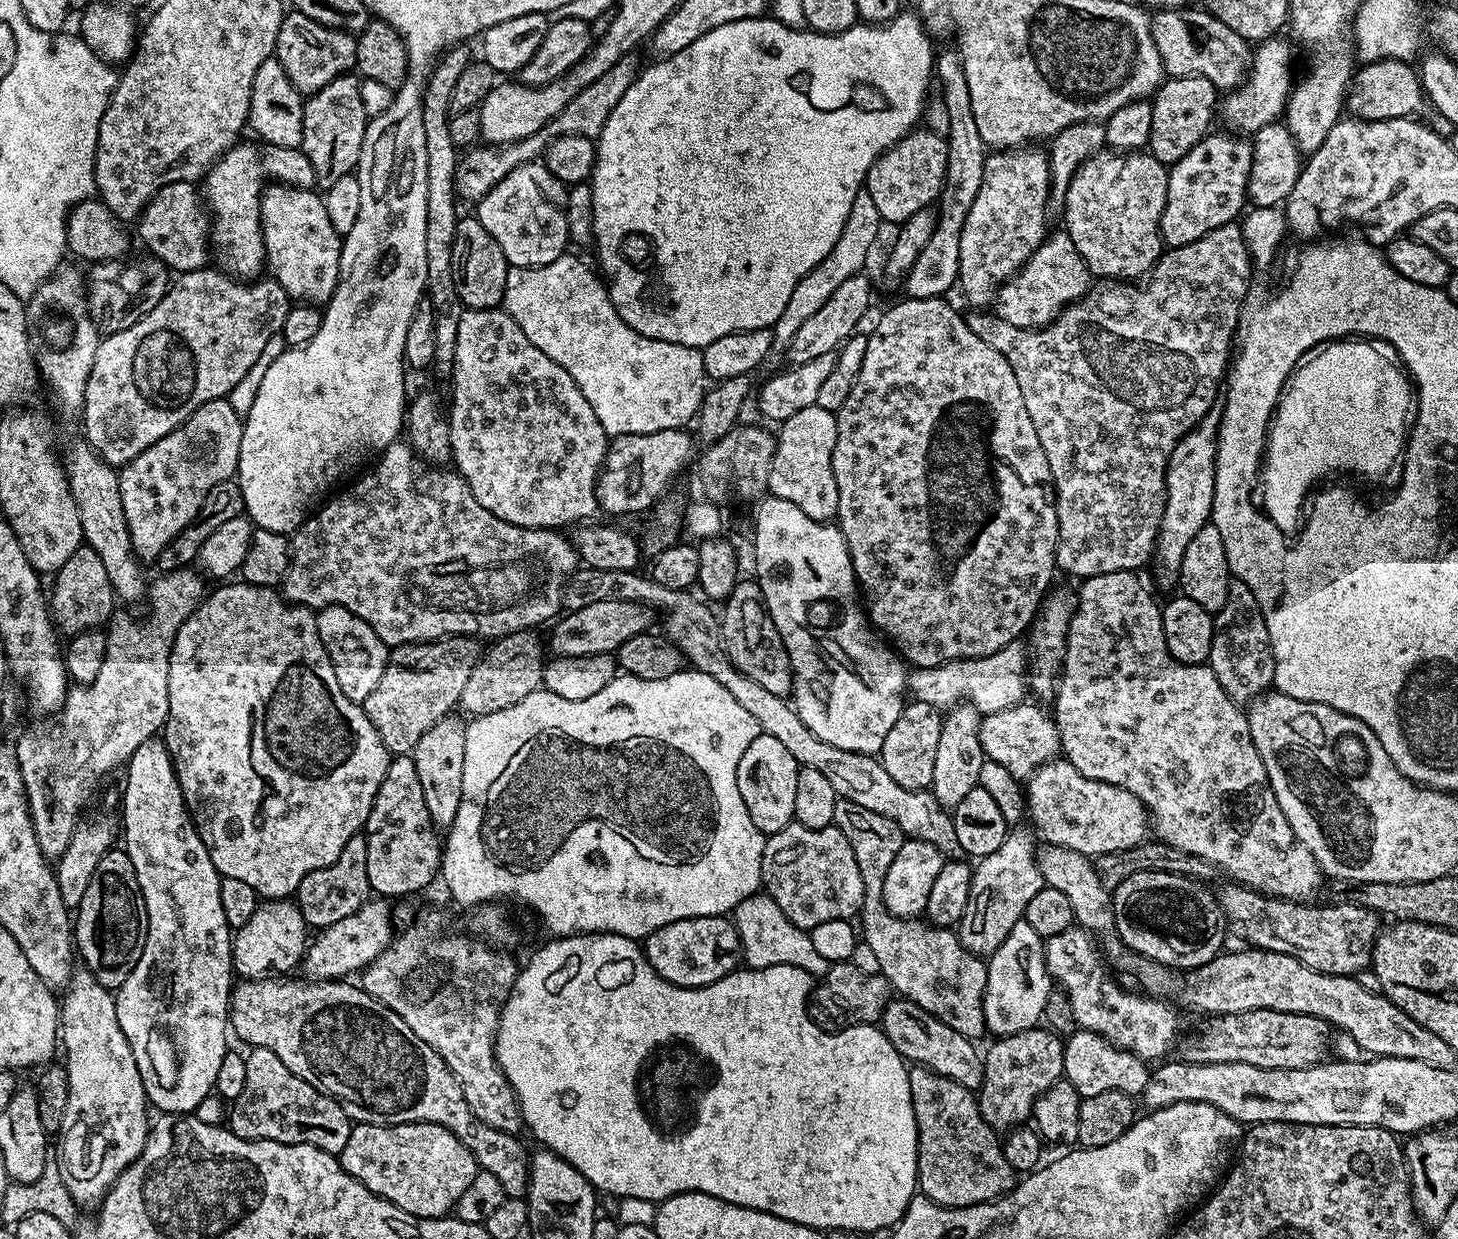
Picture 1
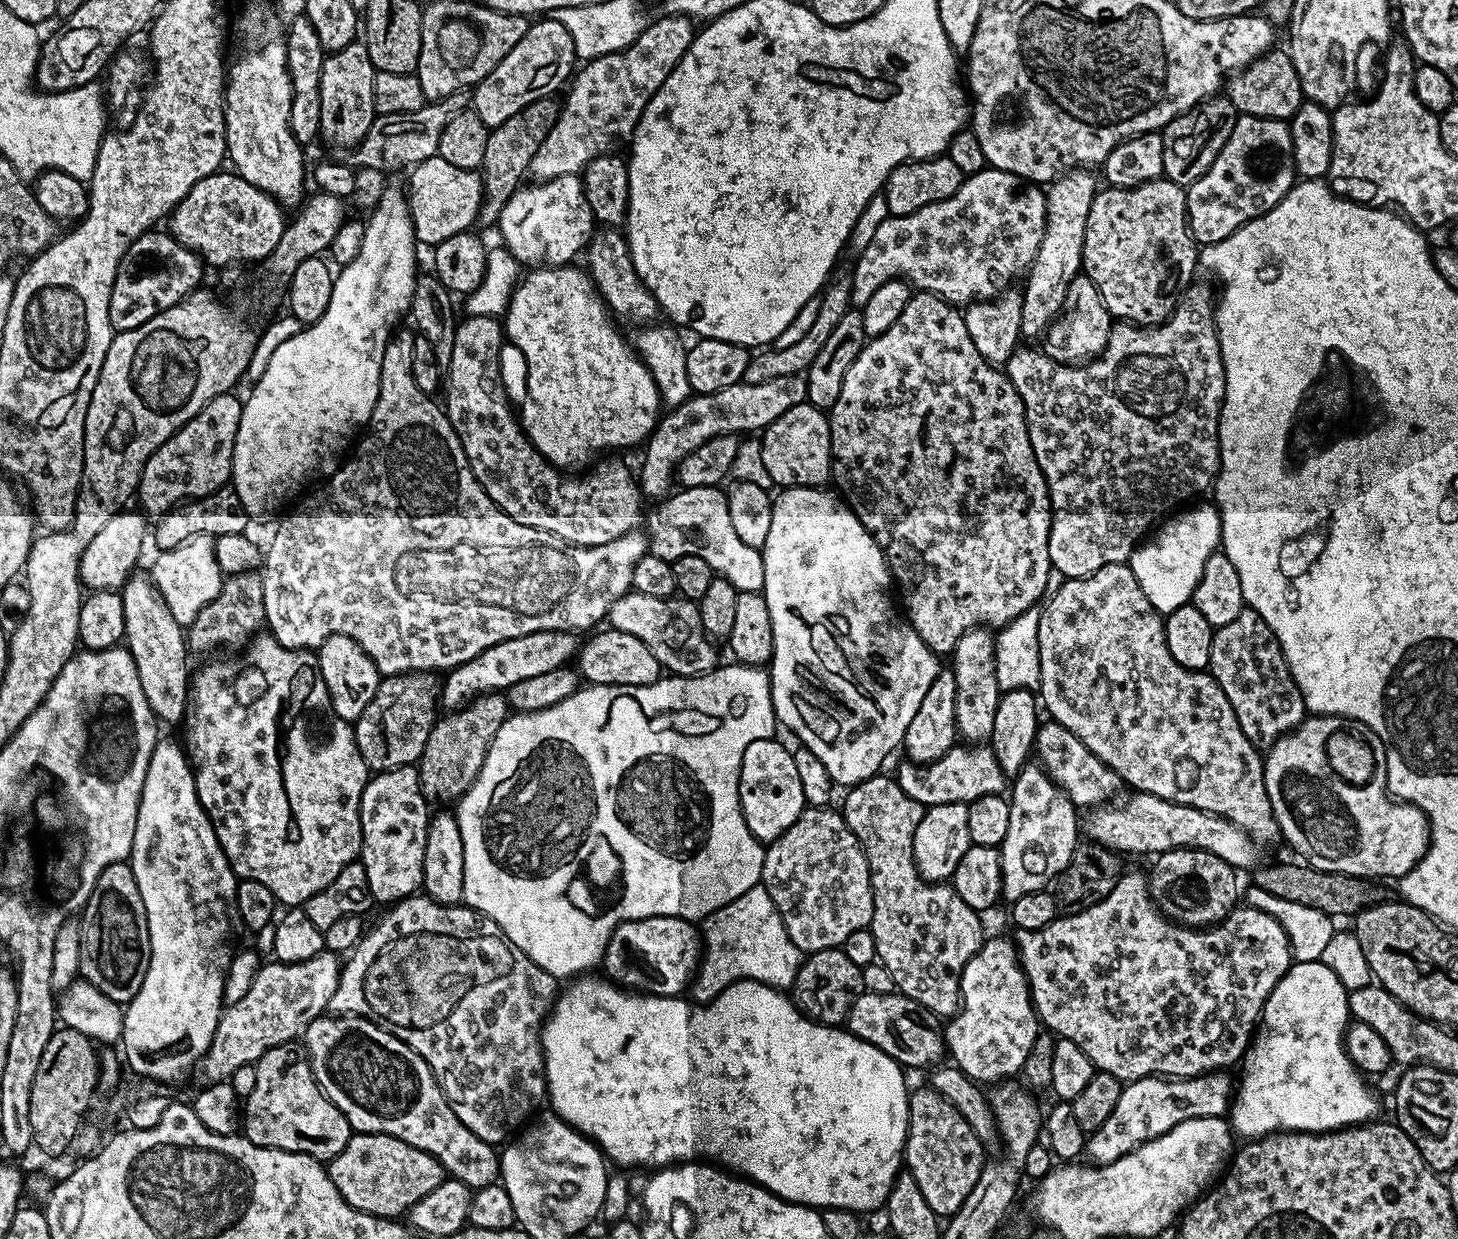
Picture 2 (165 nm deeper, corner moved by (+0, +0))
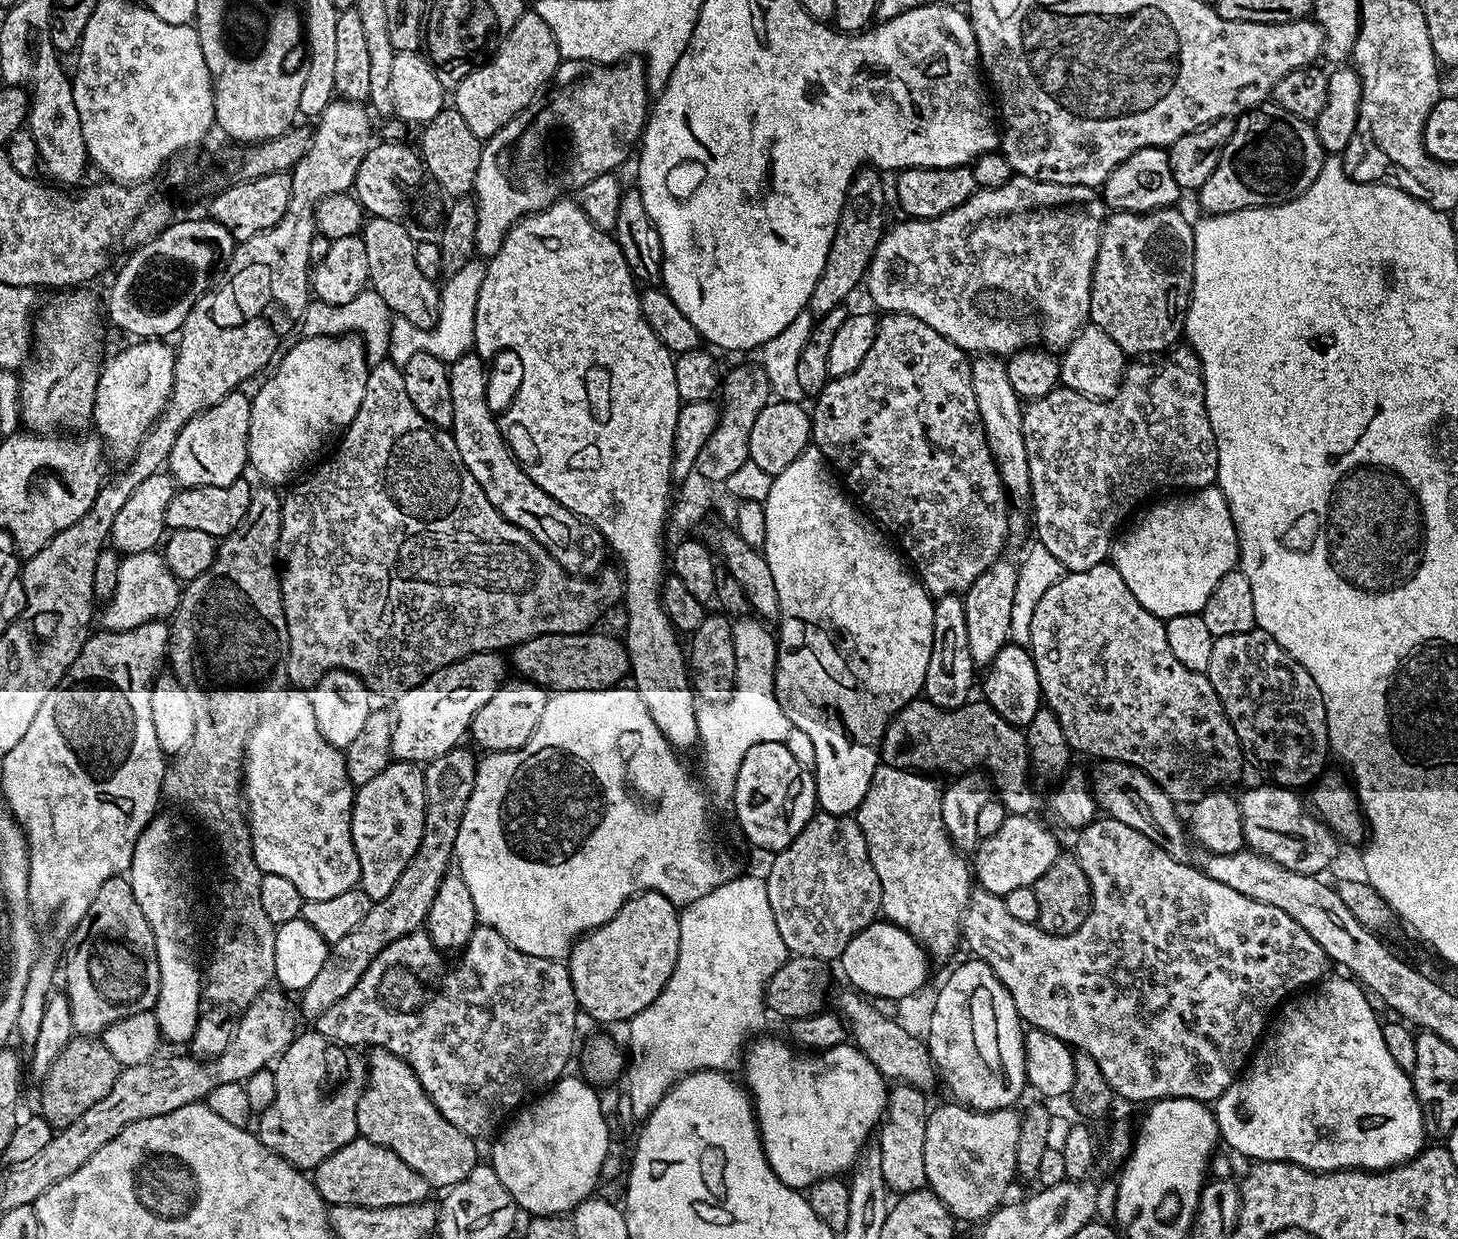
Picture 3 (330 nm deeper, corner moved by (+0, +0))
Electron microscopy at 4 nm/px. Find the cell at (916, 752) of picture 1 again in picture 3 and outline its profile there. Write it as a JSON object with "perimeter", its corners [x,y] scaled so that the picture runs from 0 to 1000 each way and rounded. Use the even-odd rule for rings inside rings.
{"perimeter":[[[658,480],[645,481],[641,485],[641,518],[638,525],[638,538],[635,538],[633,561],[644,571],[658,571],[665,567],[667,548],[671,546],[668,531],[665,531],[665,512],[663,512],[663,492]]]}

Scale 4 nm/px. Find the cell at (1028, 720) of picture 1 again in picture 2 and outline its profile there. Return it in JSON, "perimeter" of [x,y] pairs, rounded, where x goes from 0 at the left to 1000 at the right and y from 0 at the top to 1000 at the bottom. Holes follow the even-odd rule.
{"perimeter":[[[719,580],[714,584],[711,589],[710,609],[715,617],[719,627],[723,630],[728,638],[735,645],[739,653],[746,654],[750,651],[757,651],[763,645],[763,642],[767,636],[770,630],[761,618],[759,618],[731,586],[728,586],[725,581]]]}

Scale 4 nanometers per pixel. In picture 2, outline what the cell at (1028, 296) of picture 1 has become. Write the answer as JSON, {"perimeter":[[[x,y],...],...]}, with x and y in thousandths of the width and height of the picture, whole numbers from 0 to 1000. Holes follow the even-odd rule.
{"perimeter":[[[741,221],[737,224],[737,228],[734,228],[730,249],[715,272],[715,283],[726,294],[746,292],[750,287],[753,287],[759,279],[763,261],[764,256],[760,253],[759,247],[756,244],[753,231],[750,231],[750,228],[746,223]]]}

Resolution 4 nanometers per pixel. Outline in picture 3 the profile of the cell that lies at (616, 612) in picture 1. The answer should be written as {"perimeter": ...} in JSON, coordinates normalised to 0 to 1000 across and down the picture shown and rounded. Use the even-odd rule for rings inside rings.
{"perimeter":[[[326,526],[295,544],[287,554],[271,563],[269,609],[272,614],[290,618],[303,612],[322,593],[324,580],[347,550],[350,542],[343,526]]]}

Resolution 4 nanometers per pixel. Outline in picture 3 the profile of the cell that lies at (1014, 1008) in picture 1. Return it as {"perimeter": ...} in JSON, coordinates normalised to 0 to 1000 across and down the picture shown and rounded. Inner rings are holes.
{"perimeter":[[[664,773],[662,778],[658,778],[650,788],[650,792],[645,797],[645,801],[641,801],[641,814],[641,822],[639,822],[638,835],[636,838],[636,847],[639,851],[640,857],[642,858],[642,864],[646,875],[653,881],[652,887],[658,889],[663,894],[668,894],[671,897],[681,897],[685,894],[693,894],[698,889],[702,881],[704,881],[704,854],[702,853],[702,834],[703,827],[701,826],[698,815],[695,812],[695,805],[693,805],[693,802],[690,799],[690,796],[687,796],[687,793],[682,786],[682,783],[679,783],[679,780],[676,780],[676,776],[669,773]]]}

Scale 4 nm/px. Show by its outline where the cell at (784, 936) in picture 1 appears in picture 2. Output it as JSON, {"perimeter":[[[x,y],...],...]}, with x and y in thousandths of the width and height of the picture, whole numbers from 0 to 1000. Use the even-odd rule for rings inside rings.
{"perimeter":[[[523,715],[512,718],[509,725],[503,725],[498,731],[490,734],[490,738],[484,739],[481,743],[481,771],[473,794],[474,806],[478,810],[486,810],[490,804],[495,802],[498,796],[507,791],[519,791],[528,794],[531,797],[540,798],[546,791],[550,777],[550,769],[545,760],[542,760],[542,754],[539,754],[539,747],[536,744],[536,738],[534,738],[534,731],[531,731],[531,725]]]}

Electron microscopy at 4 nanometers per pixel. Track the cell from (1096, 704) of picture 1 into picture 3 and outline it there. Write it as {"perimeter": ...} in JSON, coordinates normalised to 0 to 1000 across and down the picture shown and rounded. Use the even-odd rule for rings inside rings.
{"perimeter":[[[761,454],[750,457],[748,460],[741,462],[733,462],[717,479],[712,489],[709,489],[709,499],[706,499],[706,518],[704,522],[708,528],[708,533],[712,541],[712,550],[713,551],[713,561],[715,567],[728,583],[728,589],[731,592],[731,599],[736,605],[736,608],[744,607],[746,610],[755,610],[755,614],[766,613],[770,617],[778,618],[783,621],[800,642],[806,646],[807,650],[817,651],[823,646],[828,639],[836,637],[837,634],[842,634],[842,632],[850,623],[852,617],[852,608],[849,592],[846,592],[846,586],[844,586],[844,579],[841,579],[841,573],[830,551],[828,545],[825,542],[813,541],[808,531],[805,531],[805,525],[802,525],[802,518],[800,518],[799,501],[796,498],[789,496],[775,479],[775,473],[770,470],[770,463]]]}

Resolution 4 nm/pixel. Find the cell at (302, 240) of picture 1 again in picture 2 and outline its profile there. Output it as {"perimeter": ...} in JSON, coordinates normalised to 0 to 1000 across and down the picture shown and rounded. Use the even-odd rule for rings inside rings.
{"perimeter":[[[186,2],[182,4],[170,3],[165,8],[165,11],[165,17],[163,18],[162,23],[167,28],[167,36],[170,38],[170,40],[165,48],[162,48],[160,52],[158,49],[155,55],[155,64],[154,65],[154,101],[155,102],[155,115],[156,115],[156,128],[158,130],[158,132],[159,129],[160,133],[158,132],[158,135],[160,136],[162,141],[169,144],[169,147],[171,147],[171,150],[177,150],[177,153],[184,155],[193,166],[195,169],[200,169],[209,161],[209,142],[210,145],[210,136],[209,139],[209,120],[203,114],[203,109],[200,107],[200,102],[198,100],[199,92],[200,91],[200,64],[198,60],[198,41],[196,40],[196,34],[195,33],[196,23]]]}

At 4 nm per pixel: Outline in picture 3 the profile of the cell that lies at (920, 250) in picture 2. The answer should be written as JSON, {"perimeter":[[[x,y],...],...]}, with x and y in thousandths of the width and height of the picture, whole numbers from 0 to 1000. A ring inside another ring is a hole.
{"perimeter":[[[695,141],[694,144],[690,147],[690,150],[670,153],[665,160],[663,160],[663,163],[660,163],[660,166],[646,173],[644,178],[620,176],[618,177],[618,181],[612,180],[602,195],[602,202],[599,202],[599,208],[595,212],[595,239],[604,249],[604,253],[621,252],[627,257],[632,257],[635,263],[643,266],[646,273],[654,276],[654,279],[665,286],[680,286],[684,289],[691,289],[695,284],[713,278],[719,282],[730,282],[748,258],[746,251],[749,240],[749,219],[753,208],[753,199],[758,177],[759,165],[757,157],[752,153],[748,150],[718,149],[703,142]]]}

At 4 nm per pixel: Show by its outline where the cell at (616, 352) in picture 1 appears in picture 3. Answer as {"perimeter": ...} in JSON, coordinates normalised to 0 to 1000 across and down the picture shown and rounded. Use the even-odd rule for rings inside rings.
{"perimeter":[[[324,208],[320,211],[320,215],[314,221],[304,227],[302,232],[302,253],[300,260],[294,266],[287,265],[278,257],[270,254],[267,263],[267,274],[266,287],[269,293],[276,295],[284,289],[287,284],[298,286],[298,289],[309,292],[322,287],[325,278],[325,253],[328,244],[328,234],[331,234],[331,224],[332,224],[333,214],[329,209]]]}

